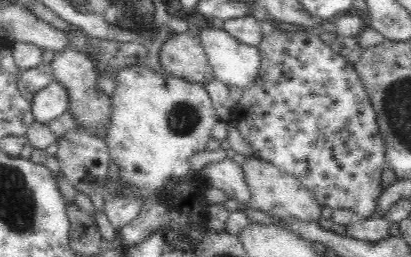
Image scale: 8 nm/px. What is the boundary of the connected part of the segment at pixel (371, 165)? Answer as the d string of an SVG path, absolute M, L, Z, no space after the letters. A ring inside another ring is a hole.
M263 29L258 44L260 68L256 80L243 89L231 119L253 154L291 174L305 186L318 204L330 208L348 208L357 219L374 218L373 210L384 188L381 176L385 167L385 146L375 110L353 64L324 43L320 33L282 32Z

